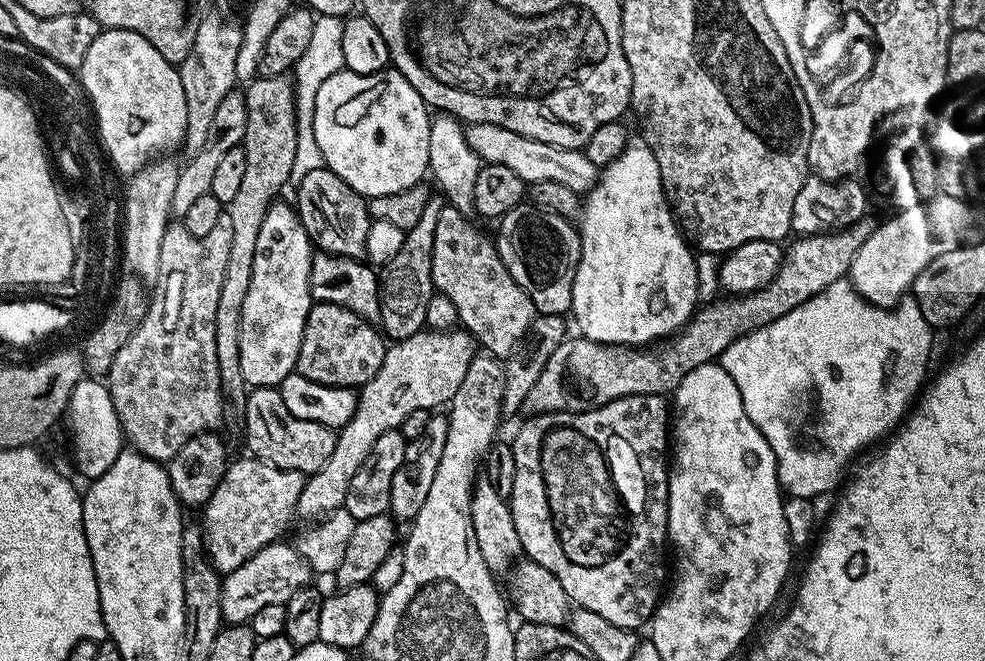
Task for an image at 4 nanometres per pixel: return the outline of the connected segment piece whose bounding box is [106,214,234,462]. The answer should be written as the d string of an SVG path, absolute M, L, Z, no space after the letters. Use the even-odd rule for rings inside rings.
M227 214L220 217L218 226L214 226L214 230L210 230L210 234L202 234L201 236L190 234L190 230L186 230L183 223L169 223L164 230L164 237L161 242L161 268L154 283L156 294L154 290L145 320L138 326L138 330L130 335L130 340L122 346L122 350L115 354L113 364L106 375L110 398L114 402L114 410L118 414L118 422L120 423L120 429L124 432L124 439L133 449L148 459L166 462L170 458L174 458L174 454L178 454L178 449L185 442L190 442L190 438L194 438L194 434L219 429L219 424L224 420L226 401L224 391L220 389L220 379L218 378L218 349L214 346L214 313L218 311L218 294L222 291L222 274L226 274L226 262L230 258L230 241L233 238L234 233L230 230L230 218Z

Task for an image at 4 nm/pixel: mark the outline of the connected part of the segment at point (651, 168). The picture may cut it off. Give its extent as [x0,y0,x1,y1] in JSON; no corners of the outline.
[570,138,700,346]

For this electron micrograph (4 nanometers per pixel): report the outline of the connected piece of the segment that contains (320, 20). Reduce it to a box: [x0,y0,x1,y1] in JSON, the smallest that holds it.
[292,16,345,181]

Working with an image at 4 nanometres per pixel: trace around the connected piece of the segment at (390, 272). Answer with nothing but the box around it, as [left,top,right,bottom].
[378,194,446,341]

